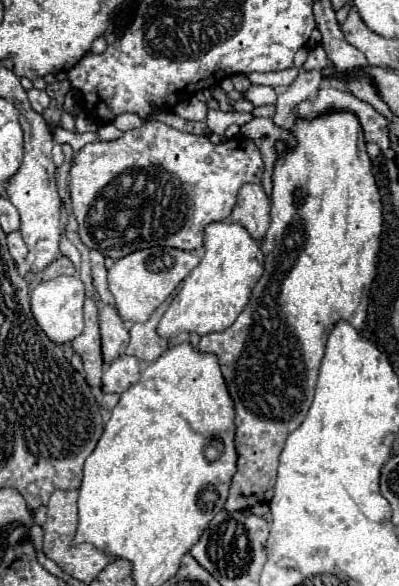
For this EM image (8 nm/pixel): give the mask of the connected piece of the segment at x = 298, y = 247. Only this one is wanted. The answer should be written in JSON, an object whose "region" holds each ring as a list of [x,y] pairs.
{"region":[[[335,111],[311,121],[297,119],[291,133],[297,139],[295,149],[289,151],[285,149],[285,143],[277,143],[279,159],[273,171],[271,225],[261,243],[265,273],[255,285],[249,305],[237,321],[227,331],[203,335],[197,345],[201,353],[217,355],[235,405],[237,473],[225,501],[227,513],[271,501],[279,453],[287,435],[303,423],[311,407],[327,337],[341,319],[351,323],[359,333],[365,329],[369,289],[377,273],[375,263],[383,227],[383,207],[357,117],[347,111]]]}

